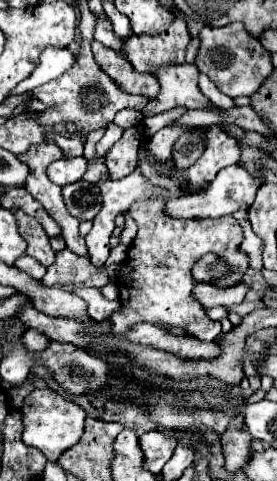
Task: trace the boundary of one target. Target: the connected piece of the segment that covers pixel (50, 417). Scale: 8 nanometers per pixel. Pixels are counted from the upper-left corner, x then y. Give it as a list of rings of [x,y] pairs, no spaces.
[[[44,388],[44,390],[32,390],[20,408],[20,418],[24,424],[22,430],[22,442],[26,442],[26,446],[38,448],[48,460],[58,460],[62,452],[66,452],[68,448],[72,448],[74,444],[78,444],[78,440],[82,438],[82,430],[84,430],[84,420],[86,420],[86,412],[72,400],[58,396],[56,392]]]

